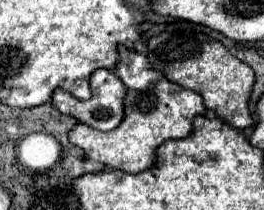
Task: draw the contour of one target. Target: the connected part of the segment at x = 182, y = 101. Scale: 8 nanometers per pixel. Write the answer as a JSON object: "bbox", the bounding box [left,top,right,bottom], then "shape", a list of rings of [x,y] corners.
{"bbox":[69,79,205,173],"shape":[[[167,79],[157,81],[157,85],[153,85],[151,91],[127,91],[123,105],[125,117],[117,129],[105,133],[91,129],[89,125],[77,123],[69,133],[69,141],[81,147],[87,153],[87,157],[103,163],[105,167],[121,169],[127,173],[137,173],[153,167],[155,149],[167,139],[187,137],[193,129],[193,119],[197,115],[205,115],[203,97],[199,93],[171,83]]]}

